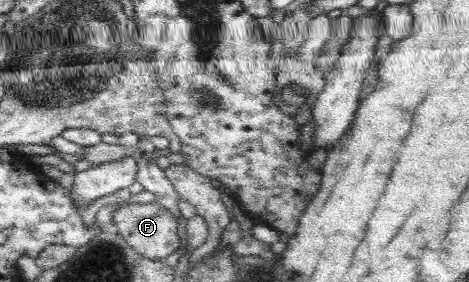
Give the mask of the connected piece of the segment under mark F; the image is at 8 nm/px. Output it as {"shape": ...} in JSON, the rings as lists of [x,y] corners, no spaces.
{"shape":[[[156,203],[122,207],[112,215],[112,219],[114,223],[112,229],[124,237],[127,244],[132,246],[135,252],[142,257],[160,261],[180,250],[181,242],[176,227],[177,219]]]}

